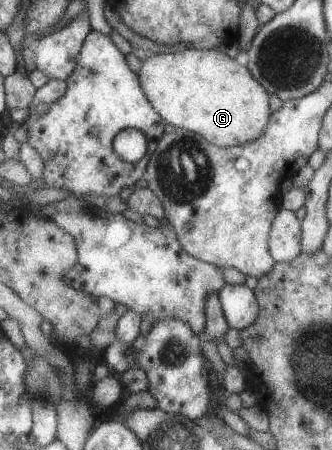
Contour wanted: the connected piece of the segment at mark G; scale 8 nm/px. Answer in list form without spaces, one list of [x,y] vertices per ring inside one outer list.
[[[190,48],[175,54],[150,54],[139,72],[144,91],[167,124],[184,128],[215,146],[227,148],[242,145],[261,136],[270,116],[269,93],[253,78],[246,66],[240,65],[219,49]]]

